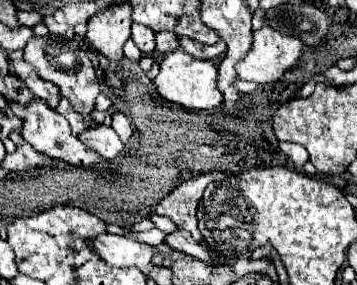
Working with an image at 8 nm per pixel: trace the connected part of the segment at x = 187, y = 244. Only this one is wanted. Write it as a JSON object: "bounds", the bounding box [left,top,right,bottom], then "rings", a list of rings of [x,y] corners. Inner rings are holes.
{"bounds":[165,230,221,262],"rings":[[[175,230],[175,232],[167,234],[167,236],[165,236],[165,244],[171,246],[171,248],[175,248],[175,250],[181,250],[181,252],[193,256],[193,258],[199,258],[199,260],[203,260],[203,262],[213,260],[213,256],[215,256],[215,260],[221,258],[221,254],[217,254],[217,252],[207,252],[207,250],[205,250],[201,244],[197,244],[197,242],[191,238],[191,234],[185,232],[185,230]]]}

